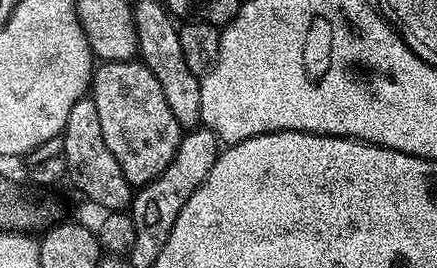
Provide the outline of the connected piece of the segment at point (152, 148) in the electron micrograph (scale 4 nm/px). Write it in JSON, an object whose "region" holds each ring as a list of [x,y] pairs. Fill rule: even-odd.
{"region":[[[140,60],[100,62],[92,72],[90,100],[98,112],[102,140],[106,148],[110,148],[110,156],[118,160],[118,168],[122,168],[122,176],[126,176],[126,180],[134,188],[153,182],[168,167],[170,160],[174,160],[174,152],[182,137],[182,127],[170,112],[170,107],[163,96],[162,86],[155,79],[154,72],[144,66]]]}

